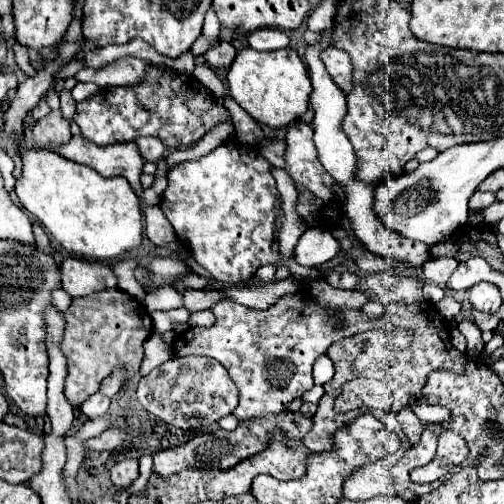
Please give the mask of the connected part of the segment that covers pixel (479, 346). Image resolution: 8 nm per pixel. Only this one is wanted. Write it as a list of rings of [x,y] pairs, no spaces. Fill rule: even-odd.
[[[463,320],[459,322],[459,332],[467,339],[467,354],[469,358],[479,358],[481,351],[483,350],[483,338],[481,338],[481,330],[469,322],[469,320]]]

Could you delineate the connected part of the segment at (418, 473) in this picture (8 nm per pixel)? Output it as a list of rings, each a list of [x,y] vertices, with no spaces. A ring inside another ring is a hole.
[[[441,432],[437,442],[439,442],[439,446],[437,446],[435,460],[429,462],[423,468],[415,468],[411,472],[413,482],[419,482],[419,484],[435,482],[435,480],[443,478],[451,468],[465,462],[465,458],[469,454],[469,448],[457,432]]]

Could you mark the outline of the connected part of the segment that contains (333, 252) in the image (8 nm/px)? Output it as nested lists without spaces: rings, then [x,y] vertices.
[[[321,226],[307,228],[295,246],[295,260],[304,267],[321,266],[341,252],[341,242]]]

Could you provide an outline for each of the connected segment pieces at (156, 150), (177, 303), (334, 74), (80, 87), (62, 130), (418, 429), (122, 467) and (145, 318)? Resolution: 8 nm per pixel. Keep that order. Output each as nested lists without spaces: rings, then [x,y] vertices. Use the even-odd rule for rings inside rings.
[[[143,136],[143,138],[137,138],[135,144],[137,144],[143,160],[147,160],[147,162],[157,162],[157,160],[163,158],[163,154],[165,154],[165,146],[163,146],[163,142],[157,140],[157,138]]]
[[[167,286],[159,290],[157,294],[149,294],[145,300],[145,306],[153,306],[153,310],[173,310],[183,306],[183,294],[177,292],[173,286]]]
[[[327,48],[321,52],[321,62],[325,64],[331,80],[341,86],[341,90],[347,94],[351,90],[351,58],[347,52],[337,48]]]
[[[79,82],[79,84],[71,90],[71,94],[73,94],[75,102],[81,102],[81,100],[93,96],[97,90],[99,90],[99,86],[95,86],[95,84],[83,84],[83,82]]]
[[[51,110],[49,116],[41,118],[33,126],[33,138],[37,142],[37,148],[47,148],[49,142],[69,142],[71,140],[71,130],[69,122],[61,116],[61,110]]]
[[[403,408],[403,410],[399,412],[397,420],[401,422],[403,432],[405,432],[405,436],[409,438],[409,442],[411,442],[411,444],[417,444],[419,438],[421,438],[421,432],[423,432],[423,424],[421,424],[419,418],[413,414],[413,410],[411,410],[411,408]]]
[[[127,458],[117,462],[111,468],[111,482],[117,488],[129,488],[131,482],[139,476],[139,460],[137,458]]]
[[[113,288],[105,292],[93,292],[85,298],[73,298],[71,306],[61,312],[65,318],[61,352],[67,356],[65,398],[69,404],[81,406],[83,400],[97,394],[103,380],[111,376],[115,368],[125,370],[125,382],[139,370],[143,360],[143,342],[153,330],[153,320],[147,308],[133,300],[133,296]]]

